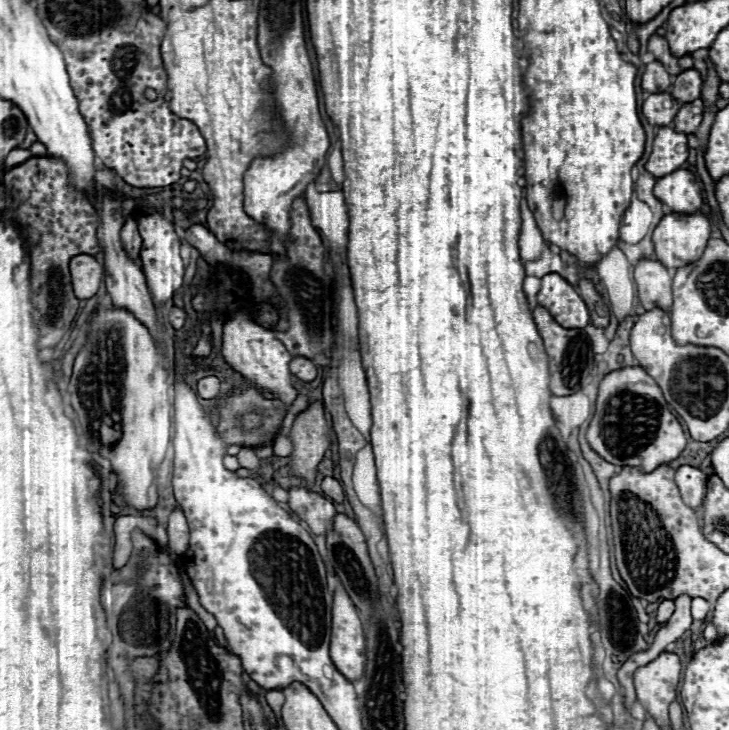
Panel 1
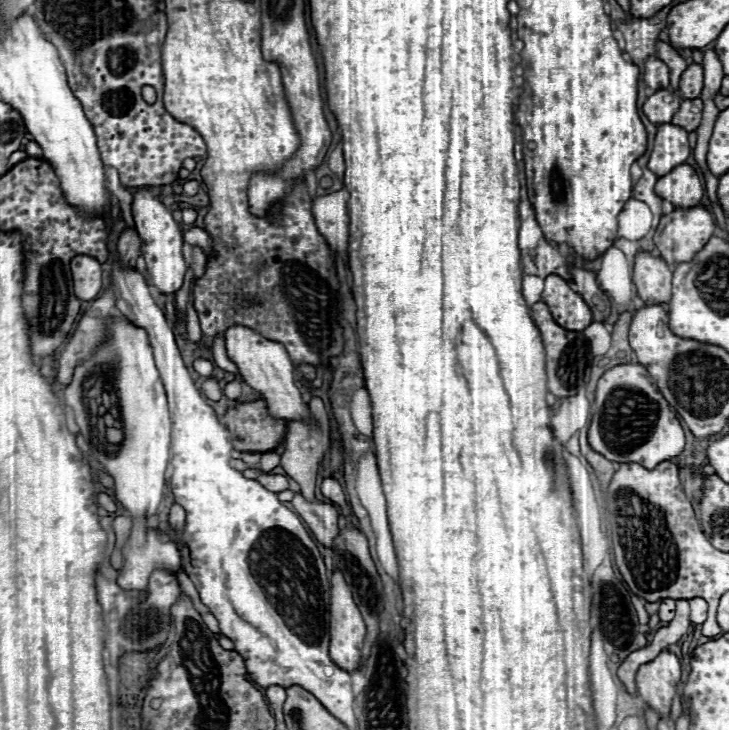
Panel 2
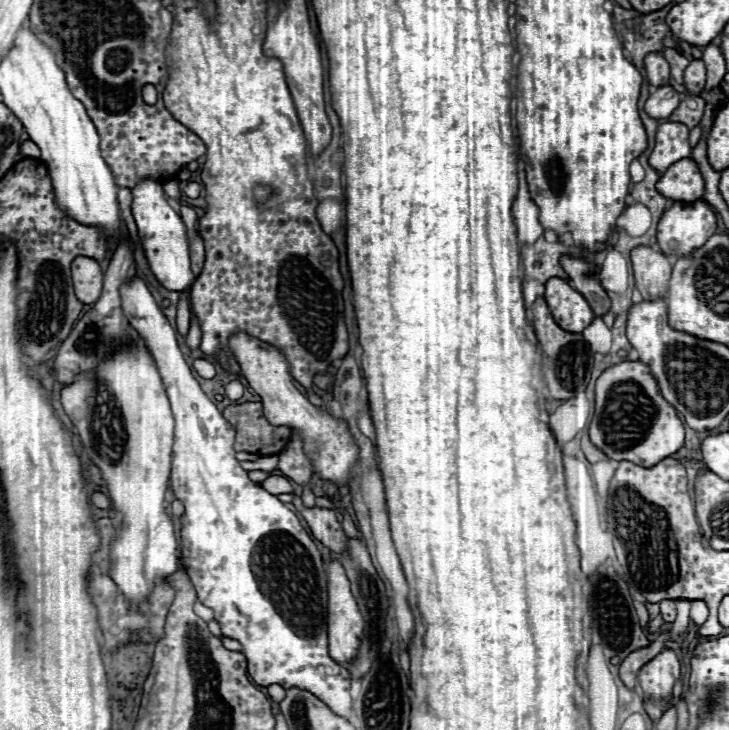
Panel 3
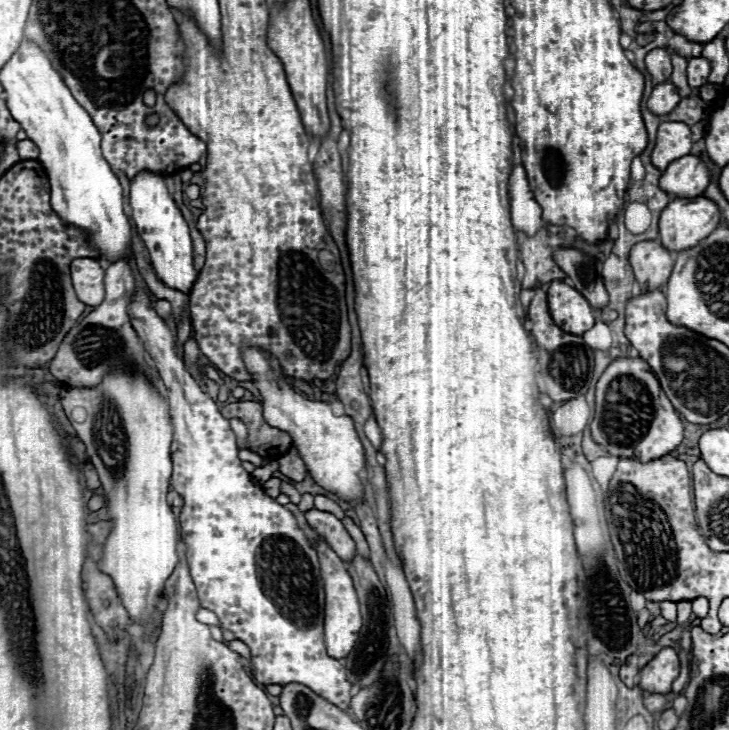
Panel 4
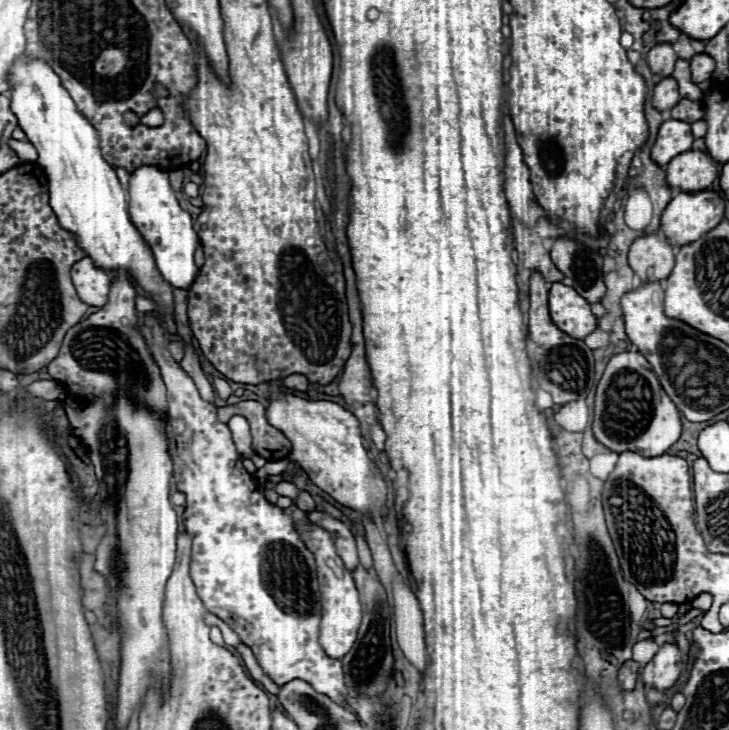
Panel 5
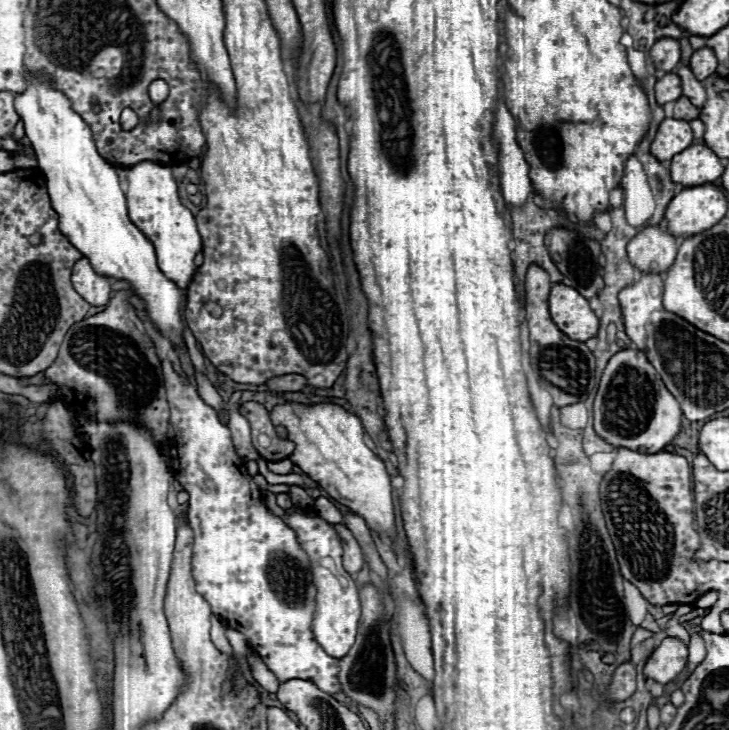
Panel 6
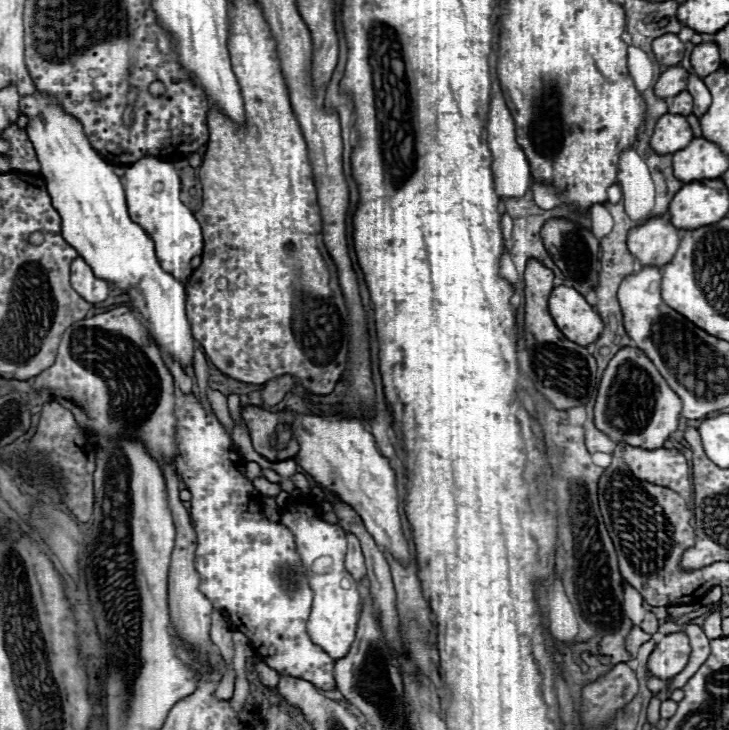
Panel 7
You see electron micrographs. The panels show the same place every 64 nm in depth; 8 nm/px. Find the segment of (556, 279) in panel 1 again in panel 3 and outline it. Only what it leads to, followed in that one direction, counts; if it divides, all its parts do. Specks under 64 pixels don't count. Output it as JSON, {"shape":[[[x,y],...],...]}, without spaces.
{"shape":[[[550,278],[546,282],[544,298],[560,328],[566,332],[582,332],[594,320],[594,312],[580,292],[570,288],[562,278]]]}

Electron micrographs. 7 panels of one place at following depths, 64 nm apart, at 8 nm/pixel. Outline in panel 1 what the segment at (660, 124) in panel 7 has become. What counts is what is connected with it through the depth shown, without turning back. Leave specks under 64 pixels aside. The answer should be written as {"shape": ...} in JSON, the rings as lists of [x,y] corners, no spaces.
{"shape":[[[662,126],[654,140],[654,150],[646,162],[646,170],[656,178],[662,178],[674,170],[678,170],[688,160],[688,144],[686,134],[676,132],[670,126]]]}

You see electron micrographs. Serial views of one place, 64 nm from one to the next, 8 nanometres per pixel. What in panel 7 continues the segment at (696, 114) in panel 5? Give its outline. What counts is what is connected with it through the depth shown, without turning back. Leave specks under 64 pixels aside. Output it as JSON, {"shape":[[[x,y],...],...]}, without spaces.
{"shape":[[[686,90],[680,92],[678,96],[674,96],[674,98],[672,98],[670,112],[672,112],[672,114],[682,114],[682,116],[692,114],[692,96],[690,96]]]}

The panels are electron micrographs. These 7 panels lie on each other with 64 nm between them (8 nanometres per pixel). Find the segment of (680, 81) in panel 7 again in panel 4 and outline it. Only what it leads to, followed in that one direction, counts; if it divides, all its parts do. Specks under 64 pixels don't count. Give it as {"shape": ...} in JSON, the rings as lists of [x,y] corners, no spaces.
{"shape":[[[662,82],[662,84],[656,84],[654,90],[652,90],[652,96],[648,98],[648,108],[662,116],[662,114],[668,114],[672,112],[672,108],[676,108],[676,104],[680,102],[680,96],[678,96],[678,90],[672,82]]]}

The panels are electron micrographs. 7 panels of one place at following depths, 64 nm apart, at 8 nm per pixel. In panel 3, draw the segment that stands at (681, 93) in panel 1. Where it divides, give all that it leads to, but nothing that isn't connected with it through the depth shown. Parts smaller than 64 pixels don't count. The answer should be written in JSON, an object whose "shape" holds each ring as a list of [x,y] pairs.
{"shape":[[[692,60],[684,72],[684,84],[688,94],[700,94],[706,84],[706,68],[702,60]]]}

